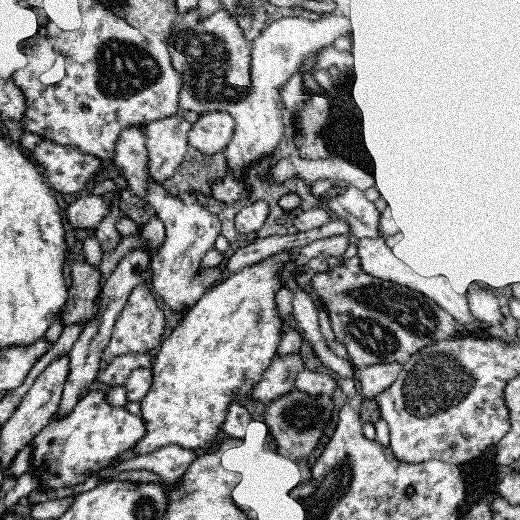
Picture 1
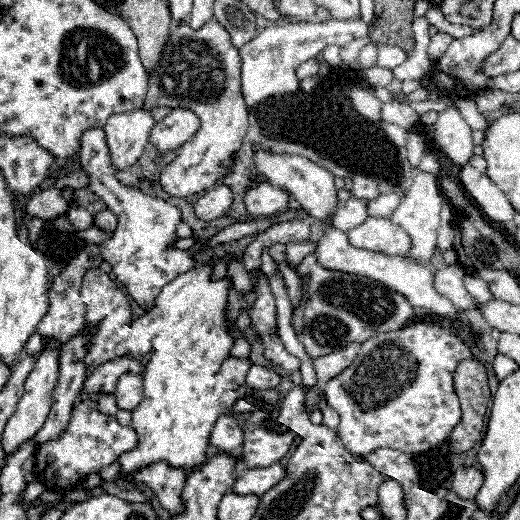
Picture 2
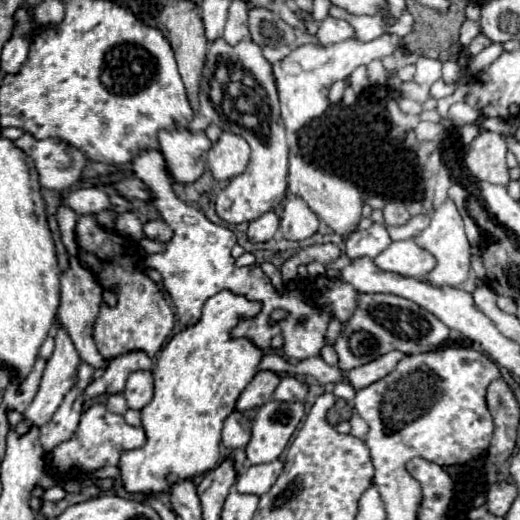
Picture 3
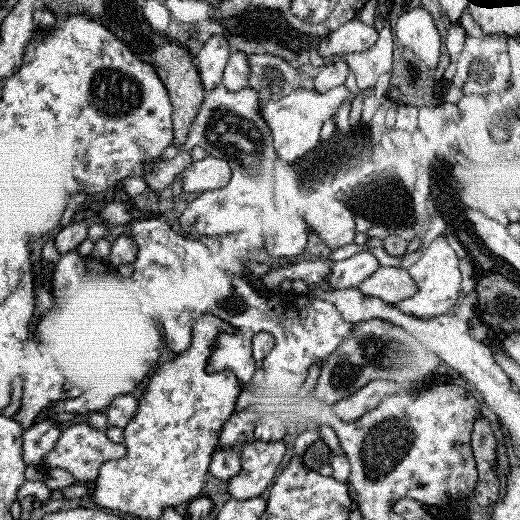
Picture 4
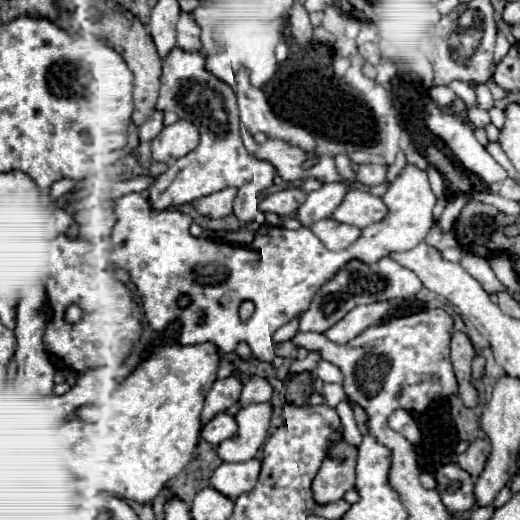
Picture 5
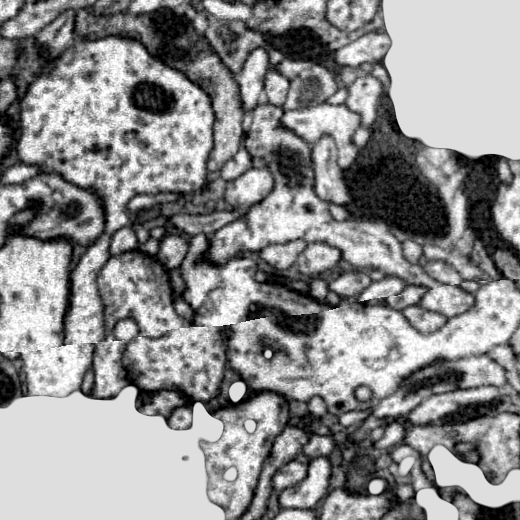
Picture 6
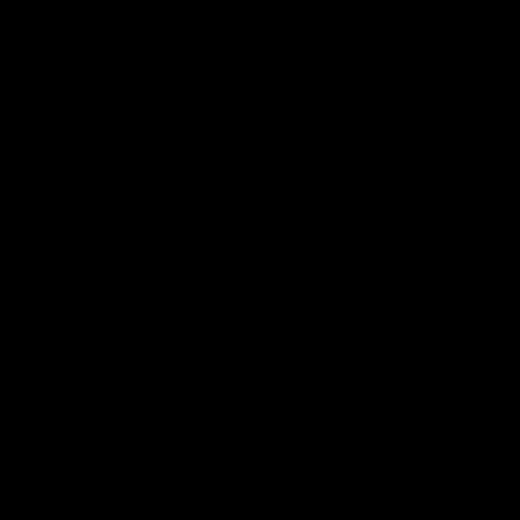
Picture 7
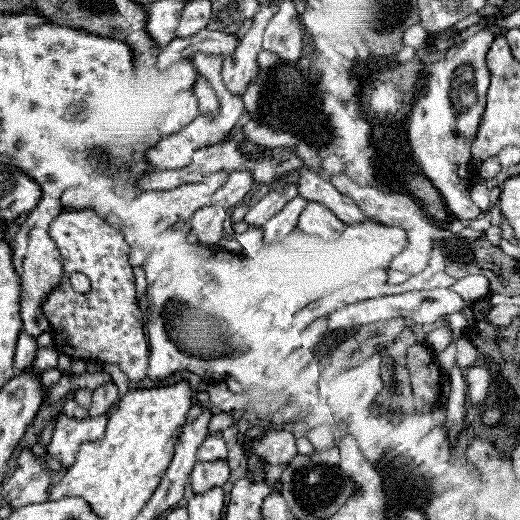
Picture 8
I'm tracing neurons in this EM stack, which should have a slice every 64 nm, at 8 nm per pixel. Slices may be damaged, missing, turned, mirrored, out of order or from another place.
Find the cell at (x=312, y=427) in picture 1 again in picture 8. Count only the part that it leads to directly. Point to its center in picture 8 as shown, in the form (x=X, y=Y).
(x=204, y=476)

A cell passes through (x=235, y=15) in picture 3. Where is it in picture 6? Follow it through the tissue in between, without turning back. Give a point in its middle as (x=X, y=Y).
(x=277, y=88)

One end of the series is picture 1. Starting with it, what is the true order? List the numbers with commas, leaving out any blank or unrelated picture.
1, 2, 3, 4, 5, 6, 8

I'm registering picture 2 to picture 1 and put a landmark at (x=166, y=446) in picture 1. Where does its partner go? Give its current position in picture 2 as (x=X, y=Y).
(x=158, y=459)

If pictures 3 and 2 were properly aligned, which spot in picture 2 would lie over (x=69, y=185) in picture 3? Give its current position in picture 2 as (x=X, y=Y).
(x=36, y=189)

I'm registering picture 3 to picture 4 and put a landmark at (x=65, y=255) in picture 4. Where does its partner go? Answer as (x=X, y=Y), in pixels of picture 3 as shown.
(x=84, y=217)

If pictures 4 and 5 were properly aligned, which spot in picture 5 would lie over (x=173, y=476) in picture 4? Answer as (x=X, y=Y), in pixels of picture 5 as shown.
(x=163, y=445)

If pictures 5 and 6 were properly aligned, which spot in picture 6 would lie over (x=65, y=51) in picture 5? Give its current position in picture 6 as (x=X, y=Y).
(x=153, y=70)

